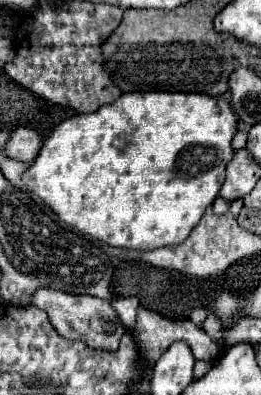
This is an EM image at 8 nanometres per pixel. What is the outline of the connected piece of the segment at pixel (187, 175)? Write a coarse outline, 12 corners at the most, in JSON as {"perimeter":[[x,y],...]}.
{"perimeter":[[130,92],[24,184],[110,246],[182,242],[216,200],[226,98]]}

